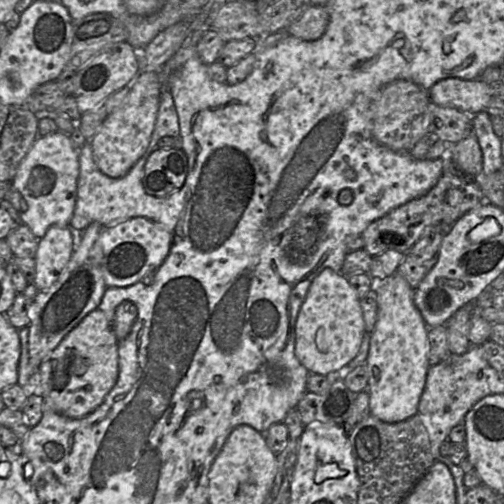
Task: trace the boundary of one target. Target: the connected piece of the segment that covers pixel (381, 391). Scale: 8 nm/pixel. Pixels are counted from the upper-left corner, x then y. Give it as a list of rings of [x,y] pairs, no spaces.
[[[392,274],[375,292],[378,315],[366,359],[370,415],[386,423],[396,423],[418,414],[430,367],[428,327],[415,306],[414,289],[402,276]]]

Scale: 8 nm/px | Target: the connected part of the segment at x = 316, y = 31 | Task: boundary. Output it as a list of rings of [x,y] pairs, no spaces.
[[[311,6],[286,31],[299,39],[314,41],[326,31],[329,23],[329,13],[325,6]]]

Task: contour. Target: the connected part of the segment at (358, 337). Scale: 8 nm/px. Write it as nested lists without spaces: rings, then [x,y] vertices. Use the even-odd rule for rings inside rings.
[[[325,268],[312,282],[296,320],[295,355],[310,372],[327,375],[345,367],[358,354],[365,336],[363,311],[348,277]]]

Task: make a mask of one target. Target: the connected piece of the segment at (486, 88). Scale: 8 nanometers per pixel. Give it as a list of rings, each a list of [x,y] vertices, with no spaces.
[[[446,78],[429,89],[432,102],[442,107],[454,107],[471,116],[484,111],[492,97],[491,87],[482,79]]]

